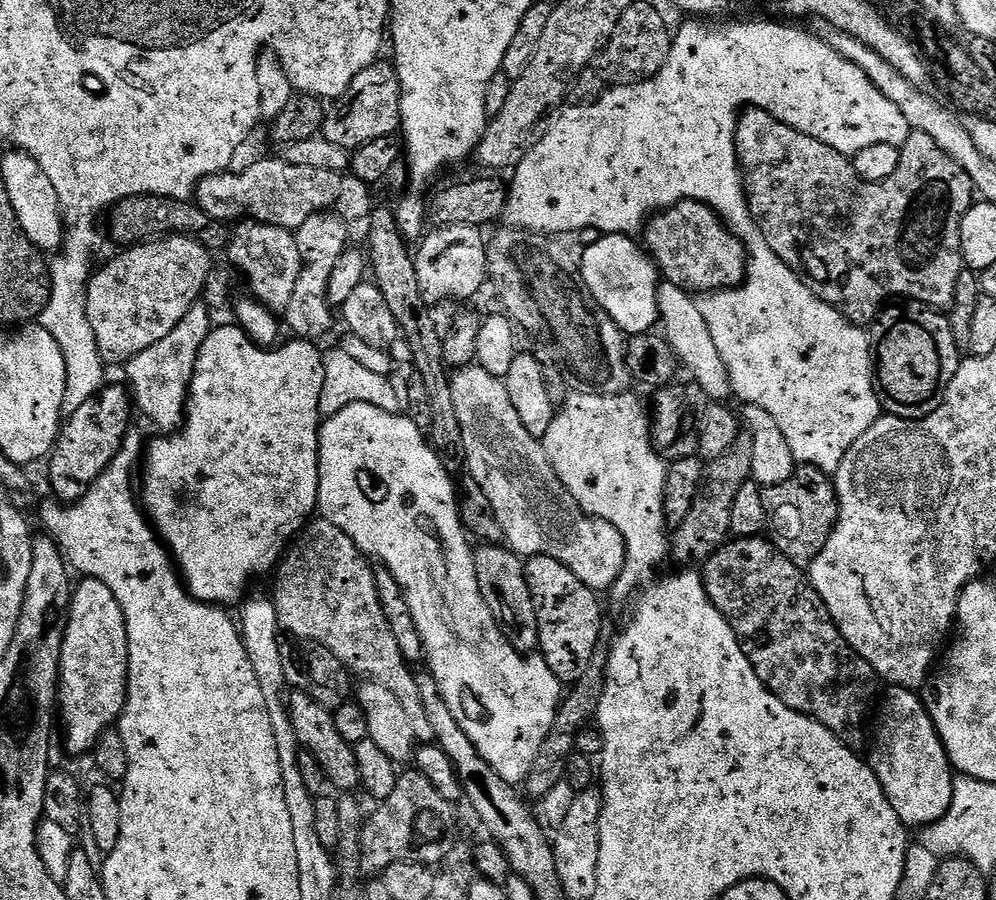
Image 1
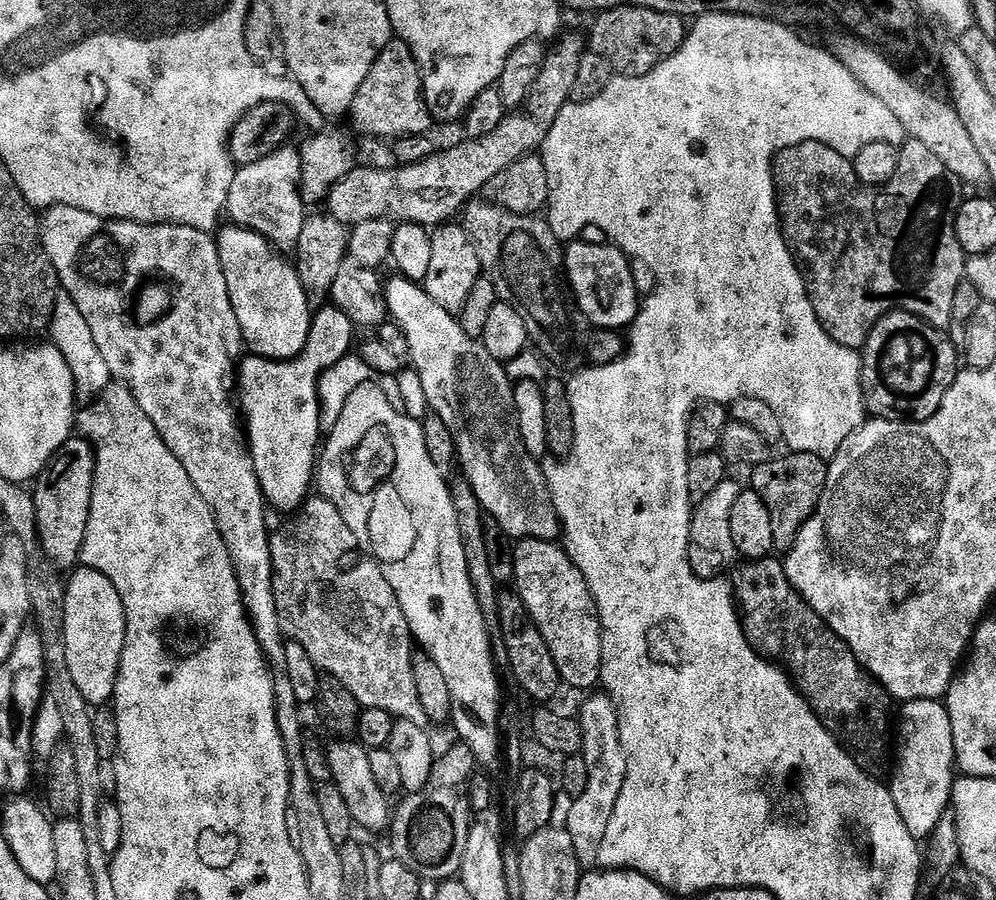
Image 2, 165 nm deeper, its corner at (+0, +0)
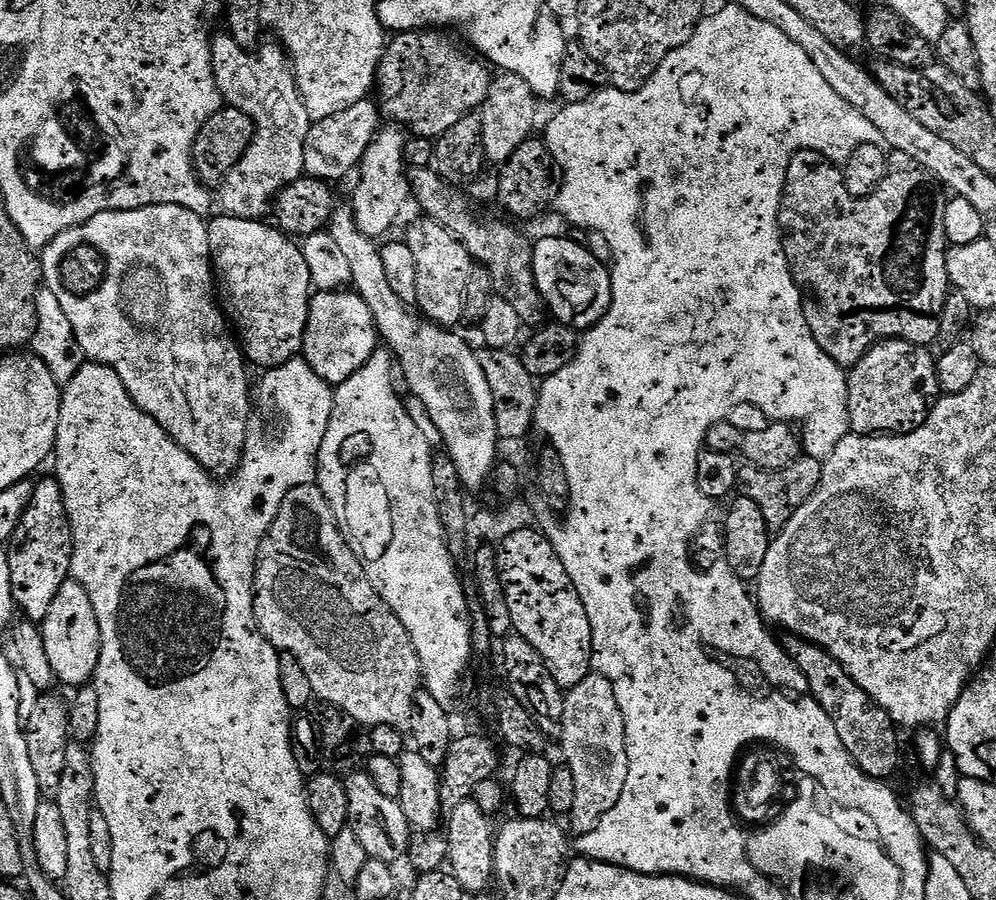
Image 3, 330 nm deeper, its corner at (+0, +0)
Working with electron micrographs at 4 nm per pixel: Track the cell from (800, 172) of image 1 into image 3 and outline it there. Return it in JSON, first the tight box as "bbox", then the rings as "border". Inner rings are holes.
{"bbox":[780,152,950,366],"border":[[[795,152],[790,158],[790,166],[786,170],[786,182],[784,193],[780,199],[780,234],[784,237],[784,253],[786,262],[790,266],[790,274],[800,291],[800,297],[804,299],[804,313],[806,322],[822,350],[834,362],[841,366],[857,364],[862,357],[881,340],[905,340],[911,344],[935,345],[940,338],[940,316],[943,306],[950,293],[948,283],[948,249],[950,247],[946,236],[946,192],[943,187],[928,173],[925,168],[918,166],[914,158],[906,158],[906,154],[892,152],[888,158],[888,173],[878,186],[874,194],[859,200],[852,196],[850,190],[846,190],[843,171],[831,160],[827,160],[820,152]]]}

